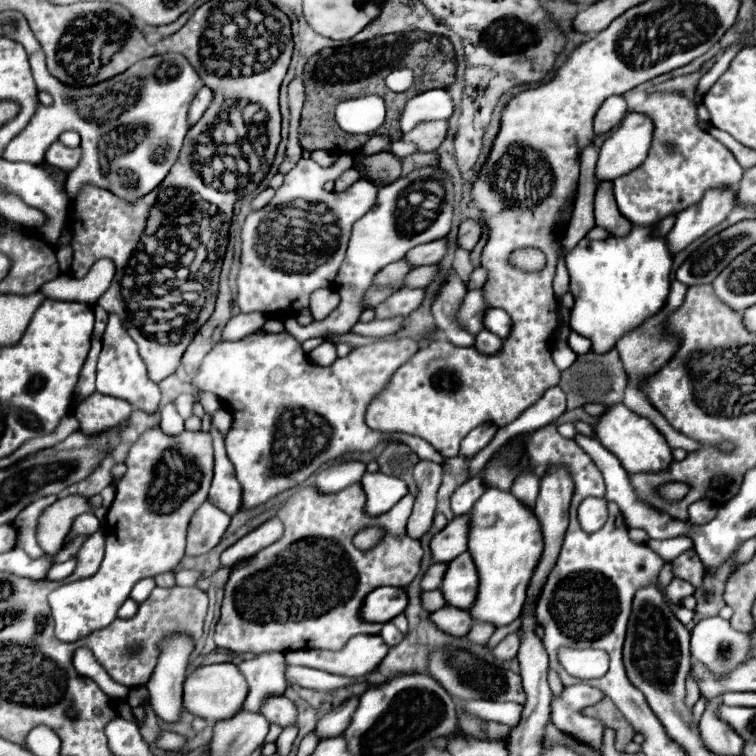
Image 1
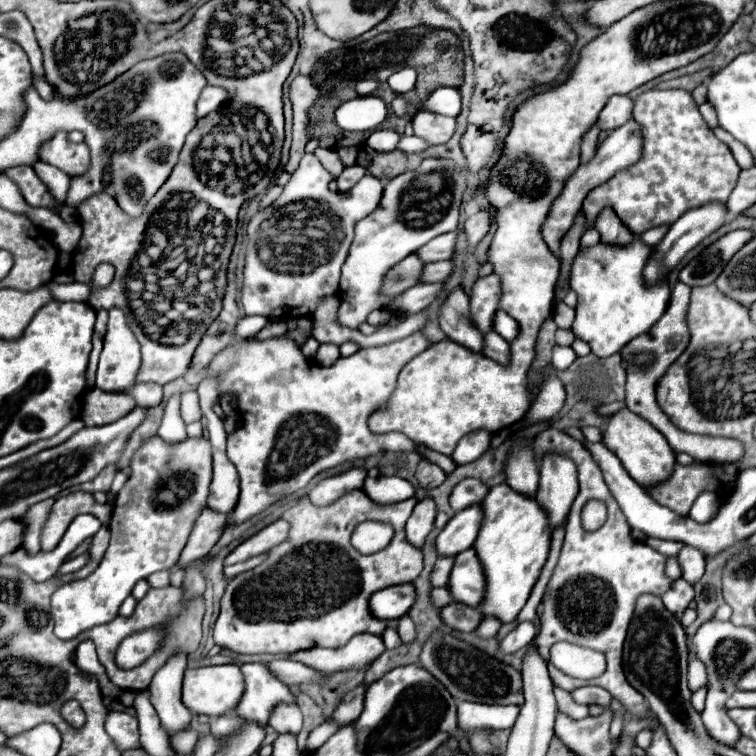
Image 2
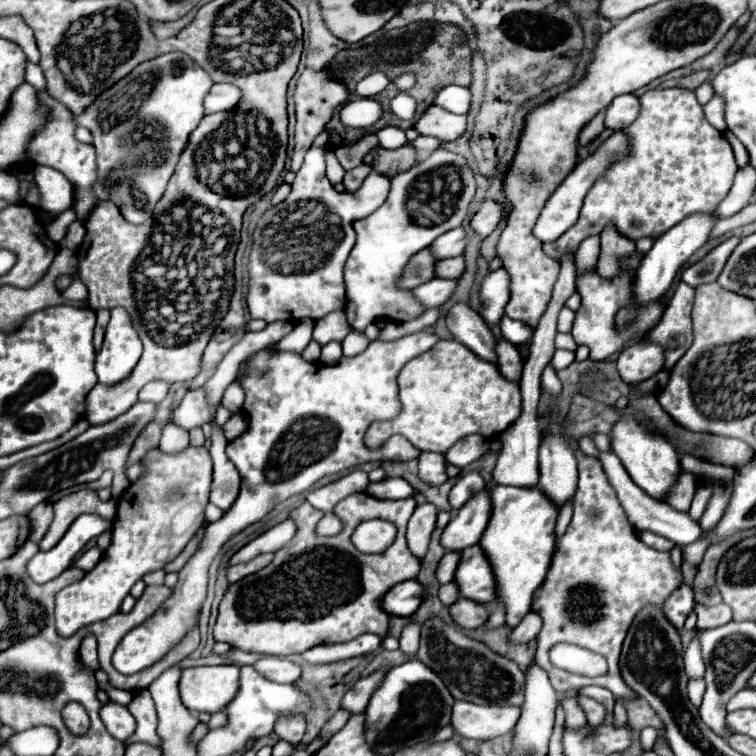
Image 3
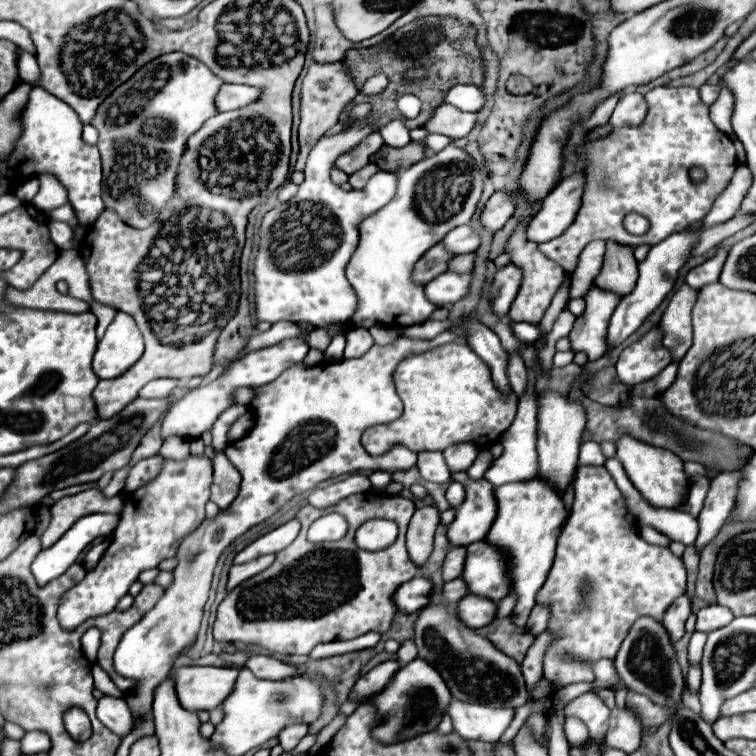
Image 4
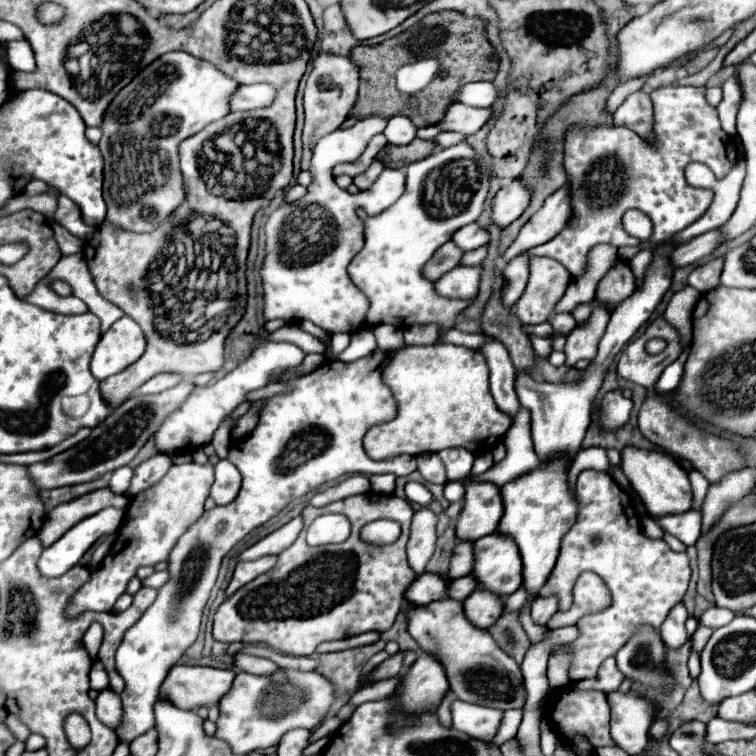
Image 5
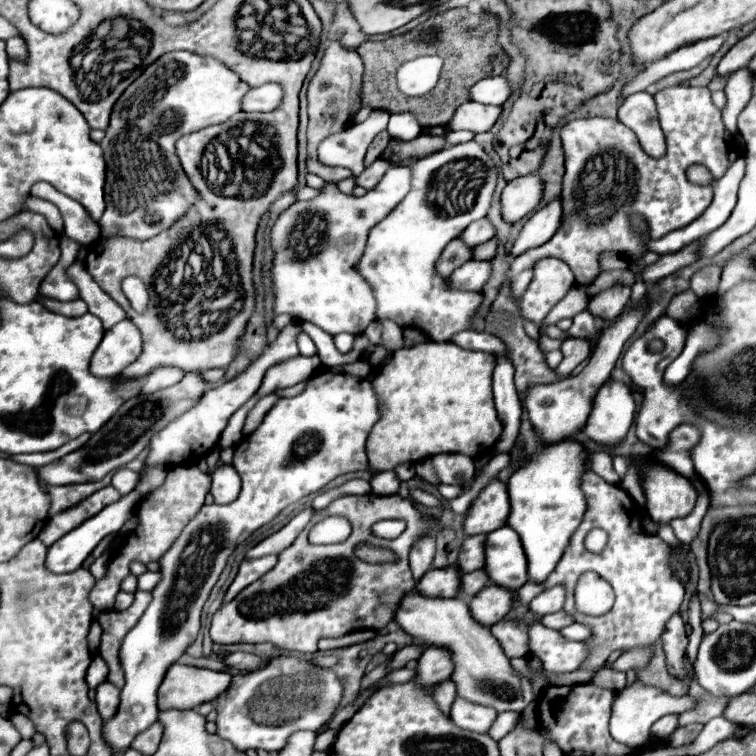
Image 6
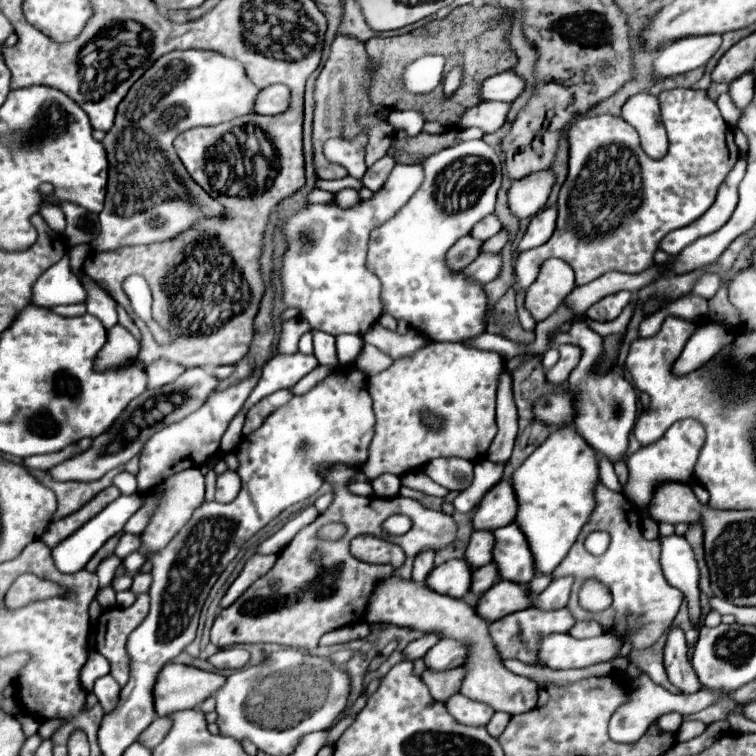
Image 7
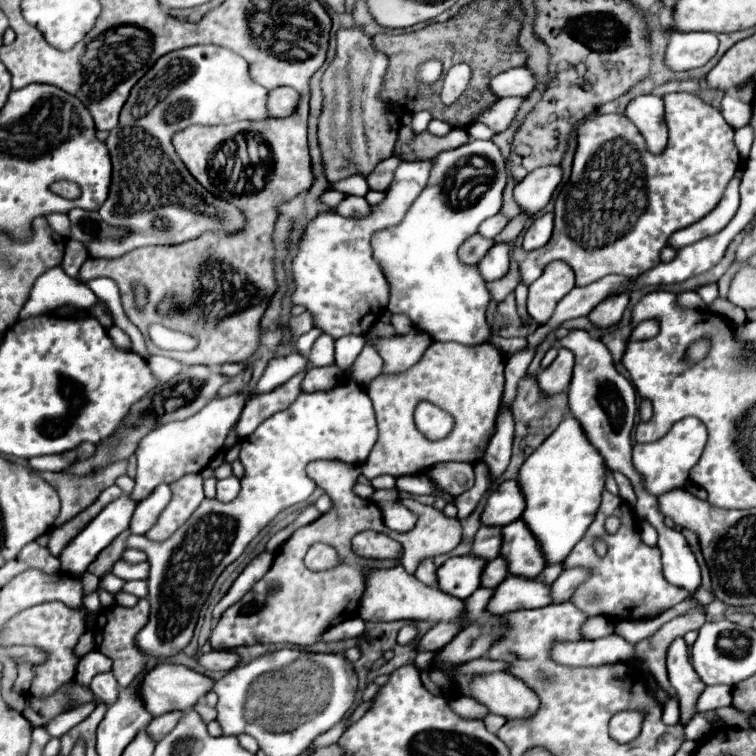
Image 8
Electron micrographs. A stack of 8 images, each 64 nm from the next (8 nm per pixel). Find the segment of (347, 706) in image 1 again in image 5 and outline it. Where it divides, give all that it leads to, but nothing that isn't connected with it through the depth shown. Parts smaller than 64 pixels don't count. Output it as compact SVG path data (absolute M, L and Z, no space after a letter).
M398 652L398 654L390 656L388 660L384 660L384 662L370 674L372 682L384 680L384 678L390 678L390 676L400 674L400 672L402 672L402 660L404 660L404 654L402 654L402 652Z

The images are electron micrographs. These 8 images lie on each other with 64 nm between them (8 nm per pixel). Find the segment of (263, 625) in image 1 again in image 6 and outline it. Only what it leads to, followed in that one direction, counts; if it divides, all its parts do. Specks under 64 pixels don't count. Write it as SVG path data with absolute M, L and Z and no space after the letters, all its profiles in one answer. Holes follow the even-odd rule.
M376 494L342 496L314 514L294 544L278 556L278 564L268 574L244 588L232 602L222 604L212 618L210 636L216 644L270 642L282 650L314 654L320 638L334 638L360 628L380 630L392 620L400 596L416 586L408 564L414 540L422 534L438 534L440 530L444 530L440 520L424 516L424 512L408 498ZM326 516L344 516L352 524L348 540L328 546L314 546L308 542L310 528ZM388 518L406 520L406 532L396 540L380 540L372 536L372 524ZM360 542L390 548L400 560L394 564L366 564L354 554L354 548Z

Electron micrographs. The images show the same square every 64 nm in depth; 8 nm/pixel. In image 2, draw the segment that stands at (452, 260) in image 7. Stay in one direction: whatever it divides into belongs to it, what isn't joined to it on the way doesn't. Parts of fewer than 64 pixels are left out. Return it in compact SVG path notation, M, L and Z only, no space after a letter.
M410 254L408 258L404 258L398 266L394 266L388 272L382 292L386 296L398 296L406 288L420 284L422 270L424 270L424 262L418 258L418 254Z

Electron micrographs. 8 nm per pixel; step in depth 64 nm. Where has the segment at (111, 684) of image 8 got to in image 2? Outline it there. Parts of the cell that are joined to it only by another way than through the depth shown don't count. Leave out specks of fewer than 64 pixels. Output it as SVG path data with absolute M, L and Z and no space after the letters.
M110 710L108 712L106 732L122 752L140 746L140 742L138 742L138 720L124 710Z

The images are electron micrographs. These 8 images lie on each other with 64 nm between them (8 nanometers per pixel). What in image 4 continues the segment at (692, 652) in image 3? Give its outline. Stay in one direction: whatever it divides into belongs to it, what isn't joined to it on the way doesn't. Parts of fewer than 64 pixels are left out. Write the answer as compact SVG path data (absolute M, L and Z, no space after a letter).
M694 632L690 638L690 646L688 646L688 662L690 664L700 664L700 656L702 656L702 648L704 648L704 640L708 638L706 632Z

